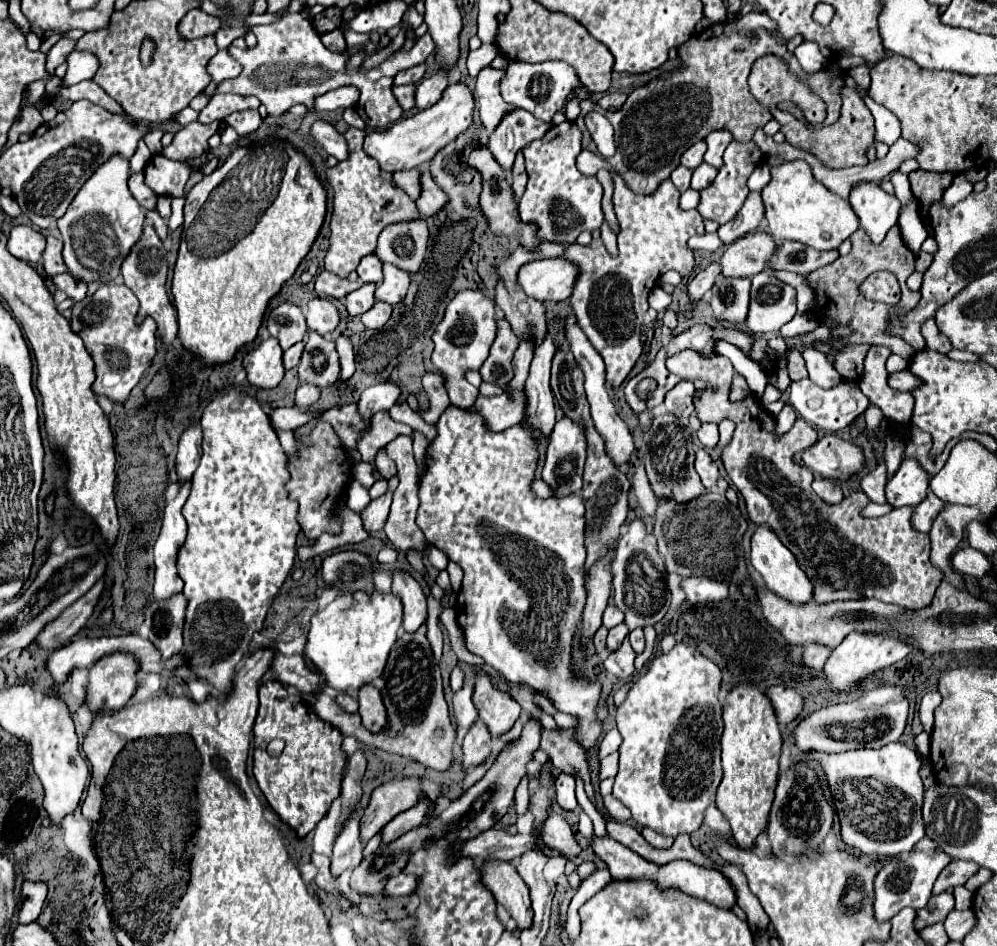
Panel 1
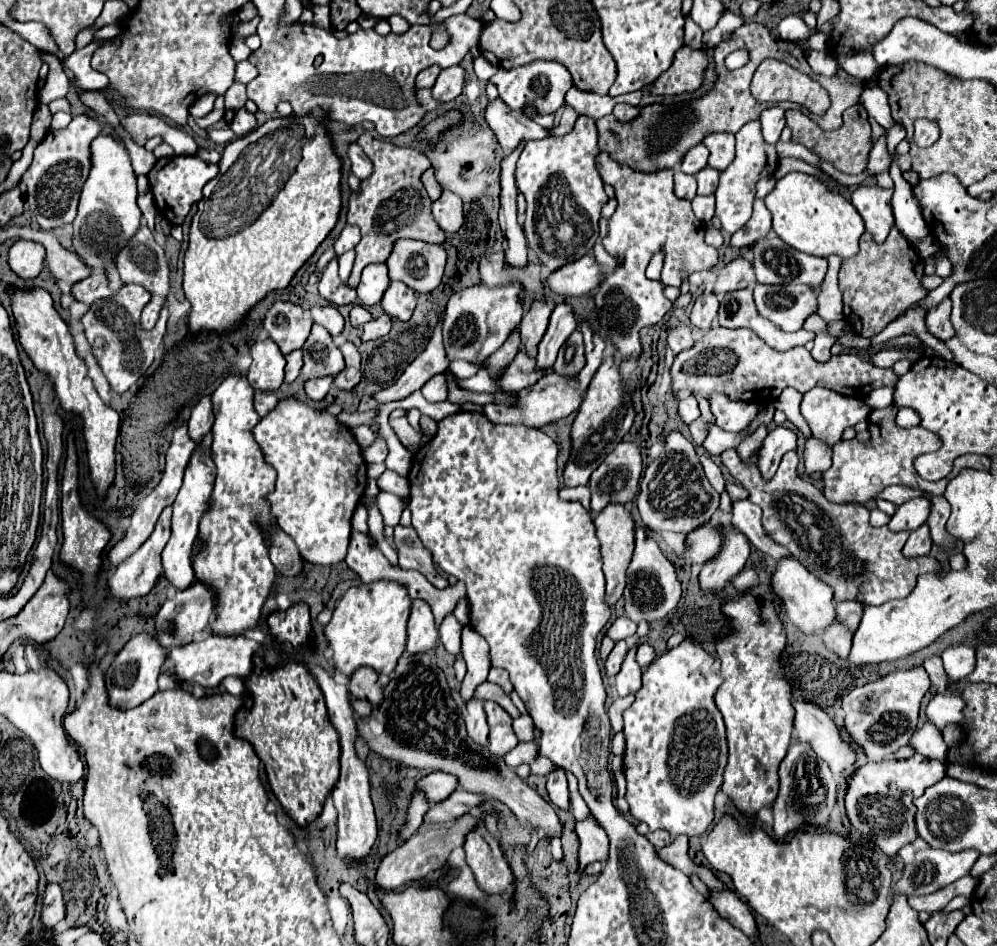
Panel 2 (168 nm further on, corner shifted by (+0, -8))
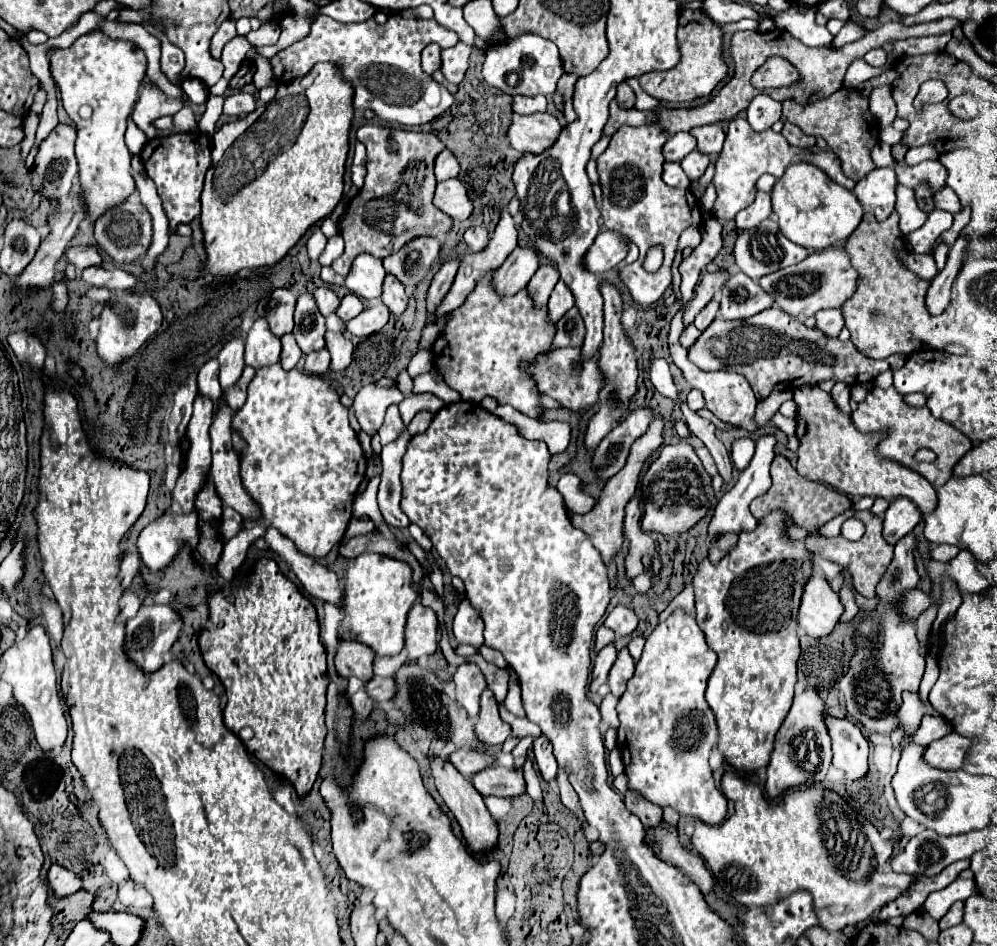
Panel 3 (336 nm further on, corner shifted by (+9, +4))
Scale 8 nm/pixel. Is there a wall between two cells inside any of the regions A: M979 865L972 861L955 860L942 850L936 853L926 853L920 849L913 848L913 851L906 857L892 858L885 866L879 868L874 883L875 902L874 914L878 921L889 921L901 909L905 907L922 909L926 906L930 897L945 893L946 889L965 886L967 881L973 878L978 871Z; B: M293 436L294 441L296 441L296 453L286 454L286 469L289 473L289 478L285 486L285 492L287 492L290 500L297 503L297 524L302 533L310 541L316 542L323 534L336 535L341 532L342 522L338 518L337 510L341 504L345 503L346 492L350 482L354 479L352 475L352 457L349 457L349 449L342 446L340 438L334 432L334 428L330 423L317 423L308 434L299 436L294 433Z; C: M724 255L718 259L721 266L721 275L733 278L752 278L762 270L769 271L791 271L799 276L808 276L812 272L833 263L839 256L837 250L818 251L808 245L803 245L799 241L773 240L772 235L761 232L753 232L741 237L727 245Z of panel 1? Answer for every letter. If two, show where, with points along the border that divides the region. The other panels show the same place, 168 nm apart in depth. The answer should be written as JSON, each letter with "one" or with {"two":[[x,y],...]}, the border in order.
{"A":{"two":[[955,860],[949,863],[935,878],[931,889],[932,896]]},"B":"one","C":{"two":[[777,242],[772,256],[764,264],[765,269]]}}

